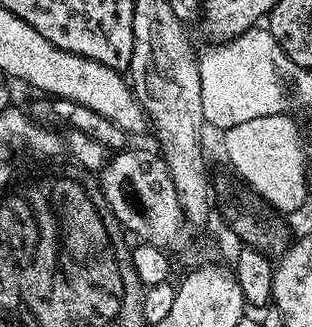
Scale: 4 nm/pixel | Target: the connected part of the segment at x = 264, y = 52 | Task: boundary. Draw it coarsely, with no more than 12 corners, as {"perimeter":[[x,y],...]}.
{"perimeter":[[251,28],[201,51],[219,132],[286,107],[286,53]]}

